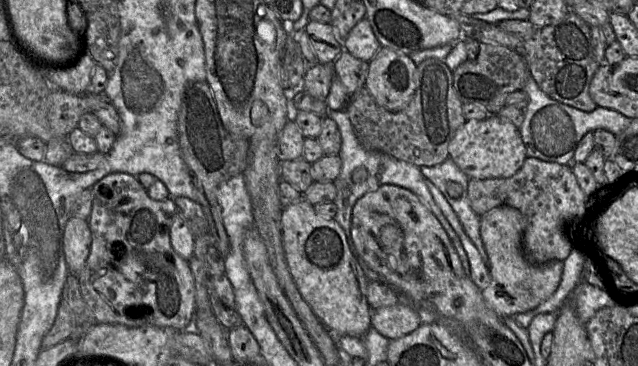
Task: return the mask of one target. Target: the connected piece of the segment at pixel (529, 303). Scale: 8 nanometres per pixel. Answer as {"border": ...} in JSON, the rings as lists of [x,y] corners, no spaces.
{"border":[[[500,206],[481,217],[480,235],[489,259],[490,284],[482,290],[487,306],[501,318],[534,310],[547,300],[559,287],[563,262],[531,264],[522,248],[522,237],[526,218],[517,209]]]}

